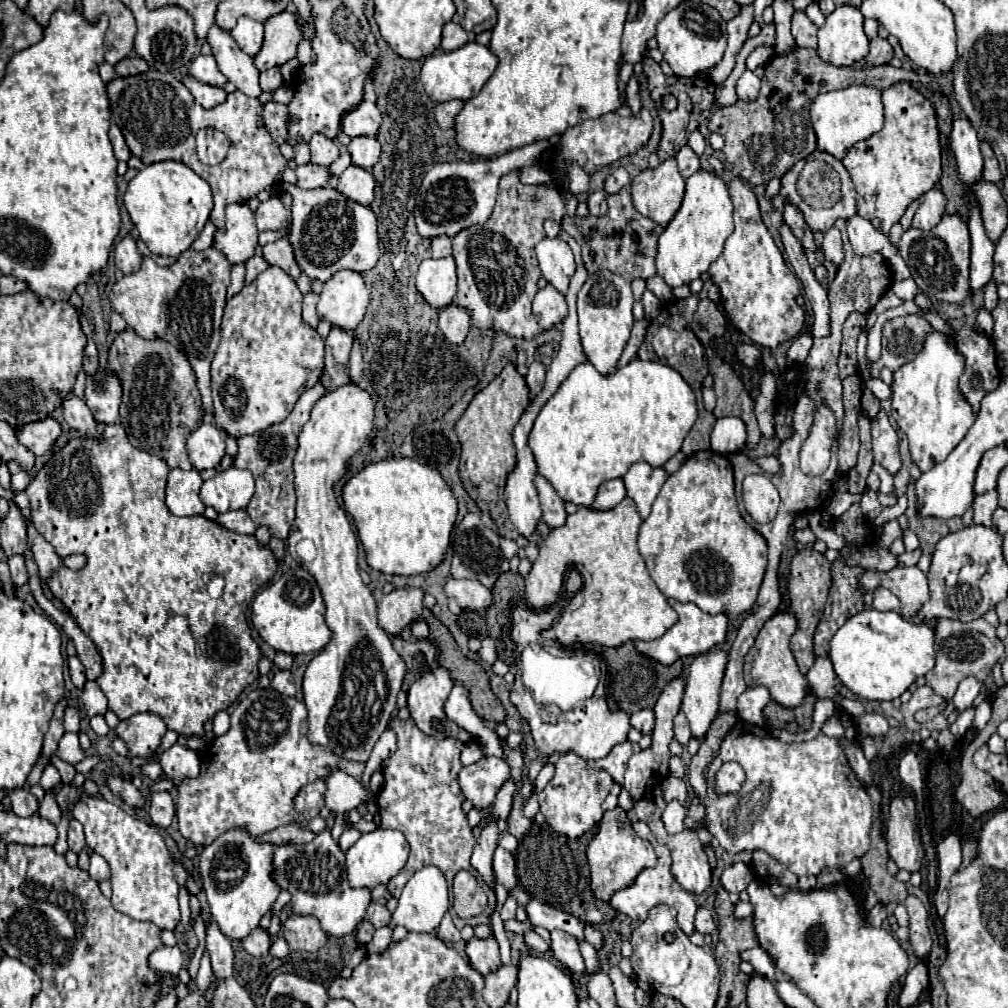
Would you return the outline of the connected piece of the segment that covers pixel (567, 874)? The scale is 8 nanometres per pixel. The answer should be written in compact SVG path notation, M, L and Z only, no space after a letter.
M534 822L530 832L520 840L518 850L516 850L516 876L518 876L520 886L532 898L538 898L562 912L570 912L582 922L586 922L586 914L590 910L600 912L602 920L612 920L616 916L616 910L610 904L594 898L590 890L590 870L586 862L586 846L594 838L594 832L596 828L584 834L580 840L570 844L566 836L554 834L546 824L540 826Z

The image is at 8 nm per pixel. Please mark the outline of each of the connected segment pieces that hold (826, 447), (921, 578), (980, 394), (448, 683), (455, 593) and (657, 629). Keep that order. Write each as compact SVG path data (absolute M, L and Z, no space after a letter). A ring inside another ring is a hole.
M820 402L812 418L812 430L800 448L800 470L808 476L818 476L828 468L832 438L836 434L836 416L826 402Z
M916 566L910 568L892 568L890 572L867 570L860 576L860 586L864 592L873 591L882 586L888 588L900 600L900 614L912 618L920 606L928 600L928 580L926 574Z
M968 326L956 334L956 344L958 352L966 360L966 370L960 376L960 392L974 408L974 412L978 412L980 400L1000 384L996 348L988 336L978 334Z
M436 668L420 676L408 690L408 710L416 726L434 738L458 738L470 742L472 736L450 722L444 714L444 702L452 690L454 682L444 668Z
M448 578L444 584L444 592L450 598L456 598L456 602L464 610L484 610L492 604L492 594L484 584L478 584L478 580L458 580Z
M624 498L610 510L594 510L580 506L566 518L566 524L550 530L544 538L538 558L526 578L526 602L534 610L550 608L564 586L564 574L574 566L588 574L582 588L582 604L576 610L564 610L554 626L556 640L562 646L578 642L596 642L602 646L622 646L628 640L660 638L678 622L678 614L666 602L650 578L644 558L638 552L638 528L642 518L632 498Z

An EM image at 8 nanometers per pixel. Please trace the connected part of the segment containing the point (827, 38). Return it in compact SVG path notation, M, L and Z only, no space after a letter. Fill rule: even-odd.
M838 6L818 30L818 56L832 66L852 66L868 52L864 16L854 6Z

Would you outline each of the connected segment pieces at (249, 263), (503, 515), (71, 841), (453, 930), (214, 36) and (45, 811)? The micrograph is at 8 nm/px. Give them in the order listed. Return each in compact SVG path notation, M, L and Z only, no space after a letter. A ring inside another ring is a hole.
M256 252L250 260L246 260L246 282L252 282L266 268L268 268L268 262L264 260L264 256L260 252Z
M510 362L484 390L480 390L472 398L466 412L456 422L456 434L462 446L460 468L458 468L462 486L470 494L470 498L478 504L478 508L490 514L490 518L498 526L498 534L510 540L516 540L518 532L508 518L502 494L506 476L516 466L512 430L518 424L522 412L528 408L528 404L530 404L530 392L526 380L516 372L516 366Z
M70 818L70 826L68 826L68 846L70 846L70 850L74 850L76 854L86 846L82 824L80 824L78 820L74 820L74 818Z
M448 912L444 914L444 918L442 918L442 922L440 922L438 930L436 930L436 936L446 944L454 944L454 942L460 940L460 930L454 926L454 922L452 922Z
M216 24L210 28L206 42L212 46L214 50L214 58L218 60L218 68L220 72L246 96L254 96L258 98L262 94L260 86L258 86L258 68L254 66L254 58L248 56L246 52L242 52L238 48L238 44L234 42L234 38L220 30Z
M50 790L50 792L46 794L46 798L40 802L38 814L40 814L42 818L50 820L54 826L58 826L58 822L60 822L60 818L62 818L62 814L60 814L60 808L58 808L58 804L56 804L56 796L54 796L54 792L52 792L52 790Z

